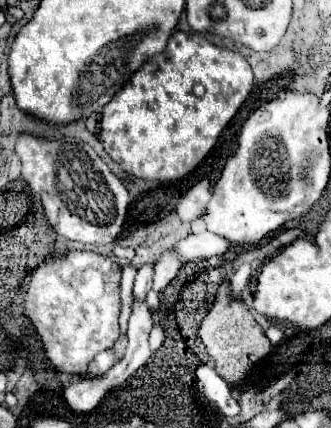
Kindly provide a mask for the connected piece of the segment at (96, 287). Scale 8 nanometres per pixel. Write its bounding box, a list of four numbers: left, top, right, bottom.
[24,250,120,374]

